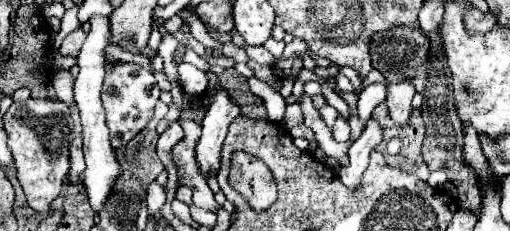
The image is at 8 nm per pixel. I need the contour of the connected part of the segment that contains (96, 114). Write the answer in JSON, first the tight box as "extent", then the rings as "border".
{"extent":[75,16,121,212],"border":[[[93,16],[91,30],[87,34],[87,40],[79,52],[79,76],[75,80],[75,102],[79,106],[81,126],[83,126],[83,152],[85,152],[85,172],[83,172],[83,184],[87,188],[89,204],[95,208],[95,212],[103,210],[103,204],[107,204],[109,196],[115,192],[115,182],[121,176],[121,164],[115,158],[115,150],[109,142],[109,128],[105,124],[105,112],[101,104],[101,86],[105,78],[105,56],[103,50],[107,46],[107,38],[111,34],[109,18]]]}

